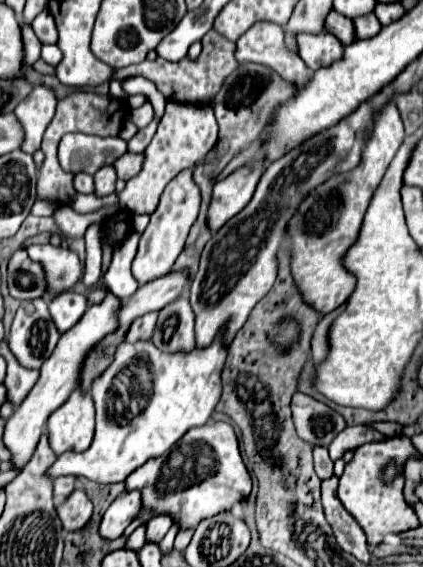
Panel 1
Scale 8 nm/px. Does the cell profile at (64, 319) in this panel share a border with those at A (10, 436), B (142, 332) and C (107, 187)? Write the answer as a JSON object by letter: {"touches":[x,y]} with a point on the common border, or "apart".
{"A":{"touches":[76,322]},"B":"apart","C":"apart"}

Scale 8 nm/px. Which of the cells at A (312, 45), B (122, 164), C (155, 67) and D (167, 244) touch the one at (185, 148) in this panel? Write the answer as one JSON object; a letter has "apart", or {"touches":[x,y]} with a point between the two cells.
{"A":"apart","B":{"touches":[140,168]},"C":{"touches":[189,102]},"D":{"touches":[166,186]}}

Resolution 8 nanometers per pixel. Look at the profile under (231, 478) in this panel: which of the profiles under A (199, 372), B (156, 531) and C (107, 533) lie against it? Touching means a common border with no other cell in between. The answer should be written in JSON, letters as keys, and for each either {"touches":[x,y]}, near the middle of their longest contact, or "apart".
{"A":{"touches":[168,450]},"B":{"touches":[164,516]},"C":{"touches":[139,496]}}

